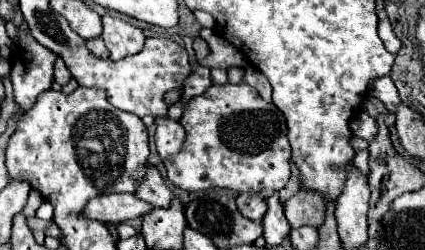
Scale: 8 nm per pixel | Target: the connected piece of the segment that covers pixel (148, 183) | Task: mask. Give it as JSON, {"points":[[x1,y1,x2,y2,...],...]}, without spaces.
{"points":[[147,165,147,173,141,181,137,181,135,185,135,195,153,205,153,207,169,207,171,203,171,197,173,197,173,191,165,185,161,173,153,167,153,165]]}

